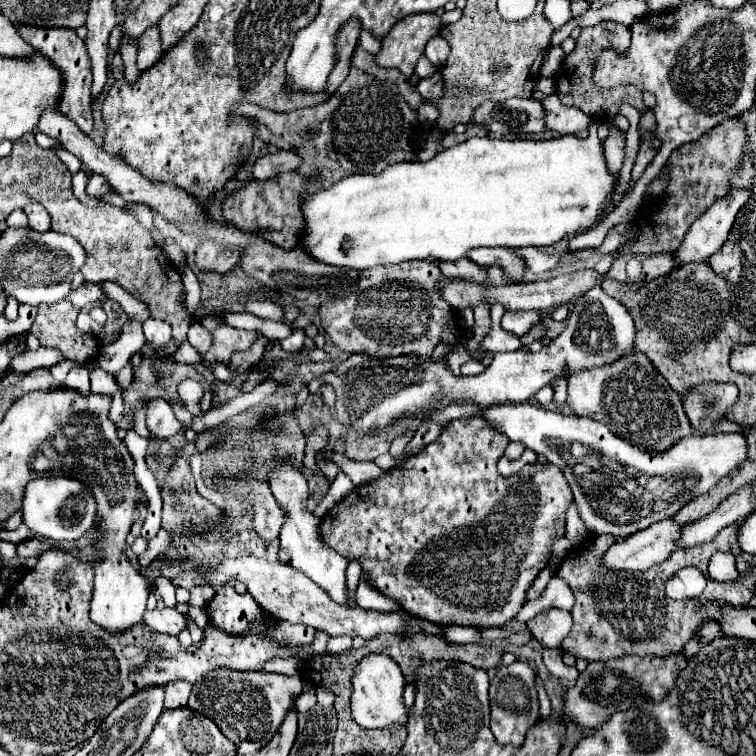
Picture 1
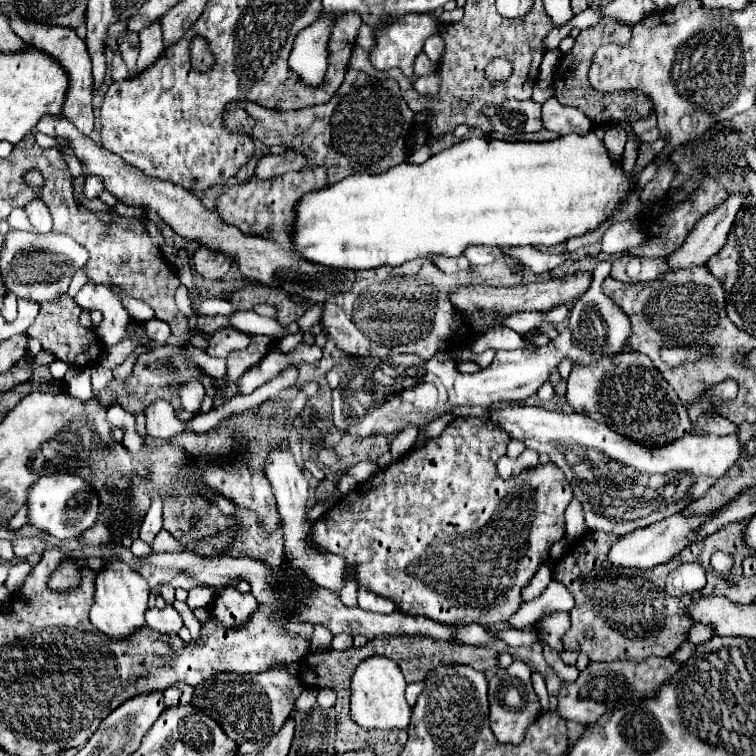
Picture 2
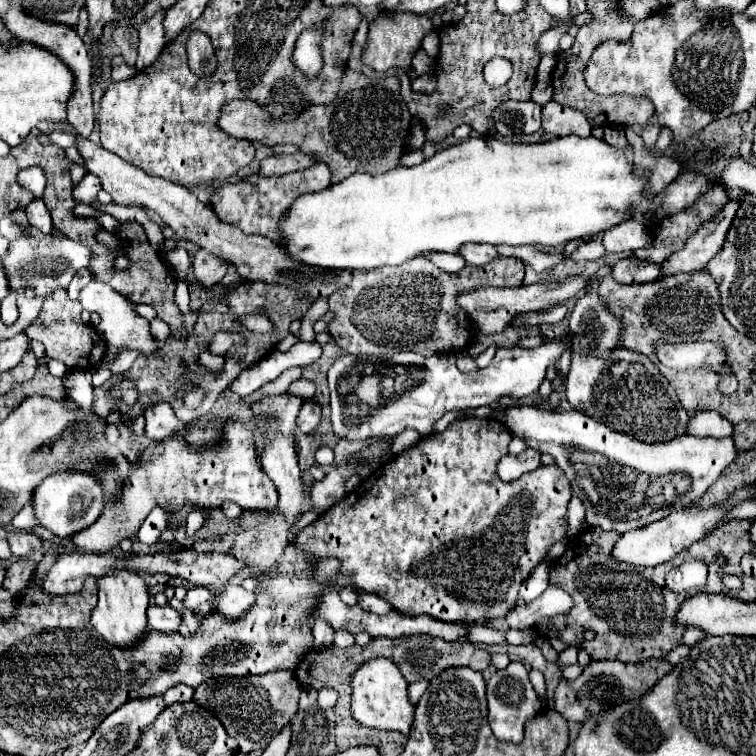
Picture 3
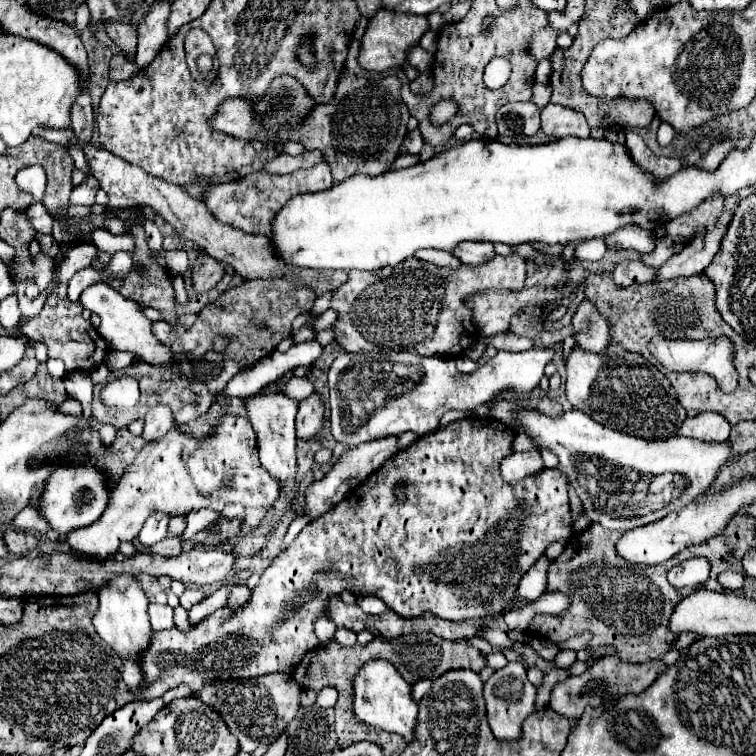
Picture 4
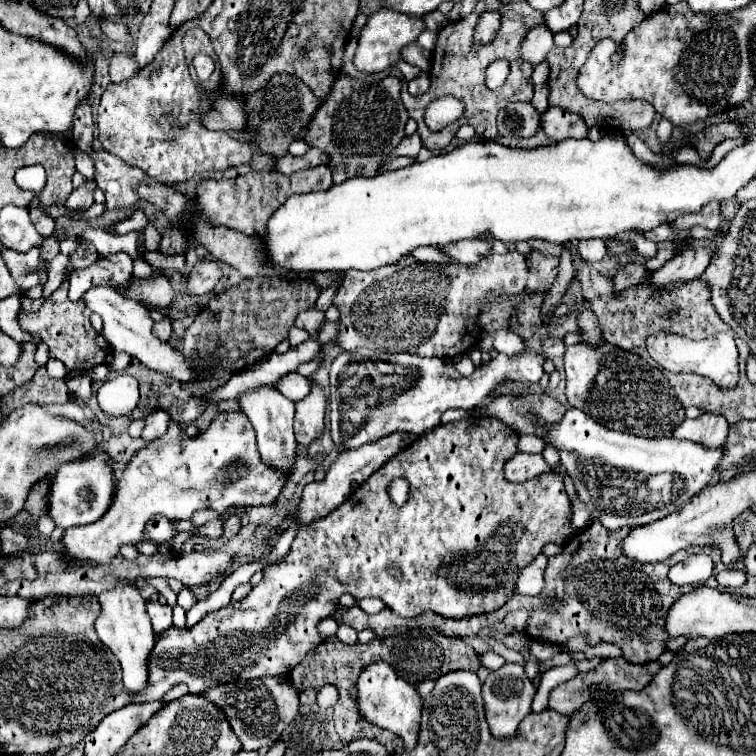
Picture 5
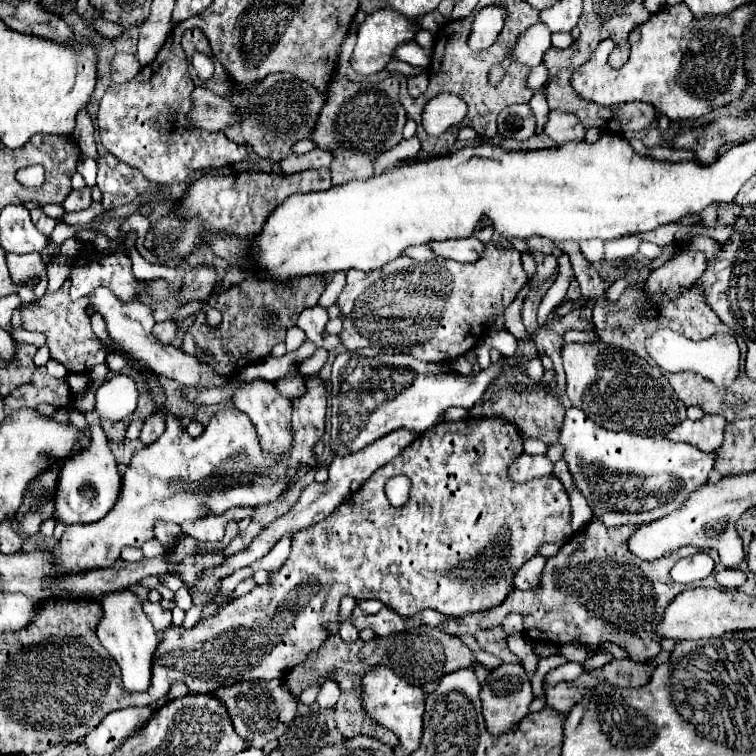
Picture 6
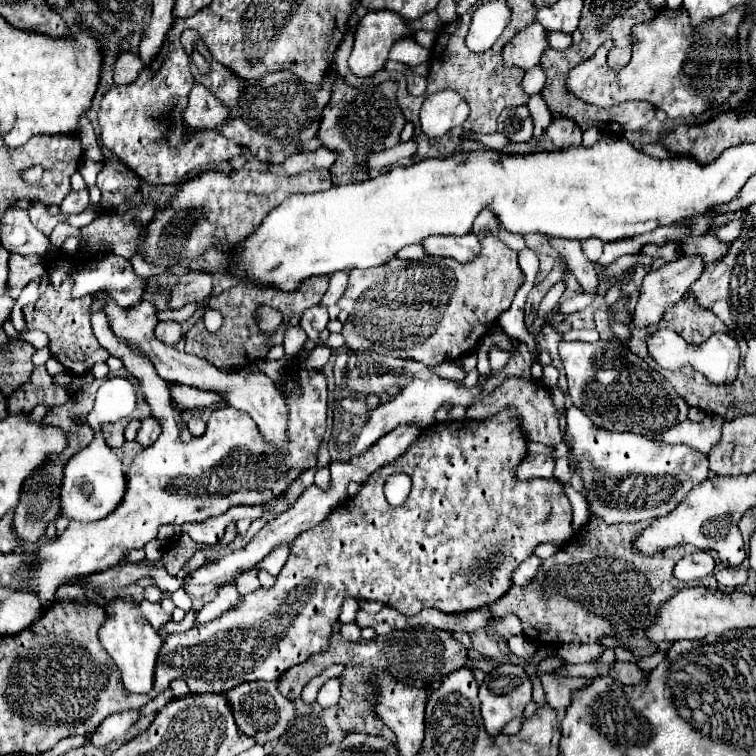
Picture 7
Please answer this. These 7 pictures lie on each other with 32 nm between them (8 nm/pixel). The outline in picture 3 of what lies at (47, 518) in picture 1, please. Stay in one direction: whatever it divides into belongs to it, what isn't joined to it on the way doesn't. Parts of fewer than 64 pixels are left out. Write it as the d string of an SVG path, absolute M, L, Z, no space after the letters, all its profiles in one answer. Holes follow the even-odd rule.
M78 470L54 472L38 486L34 494L36 518L58 538L68 538L72 536L72 532L78 532L80 528L88 528L88 524L94 524L102 514L104 504L106 500L102 488L98 486L98 478L94 474Z

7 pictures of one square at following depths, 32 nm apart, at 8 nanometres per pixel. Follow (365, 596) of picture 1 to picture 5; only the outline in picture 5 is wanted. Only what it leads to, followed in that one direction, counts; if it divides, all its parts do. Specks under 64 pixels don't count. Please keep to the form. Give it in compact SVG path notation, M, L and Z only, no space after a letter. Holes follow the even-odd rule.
M365 598L358 602L358 606L368 614L376 614L376 612L380 612L380 608L384 608L384 602L376 600L376 598Z

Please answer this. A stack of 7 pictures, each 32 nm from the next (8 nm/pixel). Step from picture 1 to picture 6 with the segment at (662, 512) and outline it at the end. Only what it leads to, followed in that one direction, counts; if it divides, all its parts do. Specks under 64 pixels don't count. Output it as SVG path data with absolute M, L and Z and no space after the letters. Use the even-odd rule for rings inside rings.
M574 406L566 410L566 418L560 426L560 444L566 448L564 460L568 462L578 490L588 500L594 518L602 520L610 528L622 524L648 524L674 512L688 498L688 494L694 492L694 488L708 482L714 462L714 454L706 454L686 442L670 442L666 438L648 438L632 432L612 432L600 428Z

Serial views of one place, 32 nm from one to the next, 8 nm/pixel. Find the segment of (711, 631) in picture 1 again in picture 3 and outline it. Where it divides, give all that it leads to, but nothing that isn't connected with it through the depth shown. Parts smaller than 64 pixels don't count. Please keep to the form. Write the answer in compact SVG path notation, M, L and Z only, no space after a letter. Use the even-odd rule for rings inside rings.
M688 628L688 630L684 632L684 636L682 636L682 644L692 646L692 644L698 644L700 640L704 640L704 638L706 638L706 634L704 634L702 630L698 630L698 628Z

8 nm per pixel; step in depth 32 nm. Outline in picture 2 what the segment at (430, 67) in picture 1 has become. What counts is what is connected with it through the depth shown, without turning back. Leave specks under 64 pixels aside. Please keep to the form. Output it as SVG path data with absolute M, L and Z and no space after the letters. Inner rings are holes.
M420 52L420 56L416 56L414 60L414 76L424 76L424 74L432 74L436 72L436 64L432 60L428 60L428 56L424 52Z

